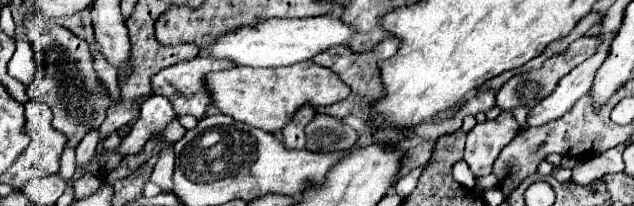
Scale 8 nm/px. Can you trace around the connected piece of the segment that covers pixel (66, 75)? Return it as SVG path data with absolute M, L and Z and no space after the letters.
M29 19L23 25L39 63L39 71L33 83L27 87L27 95L33 101L49 105L53 111L53 129L67 137L65 147L77 147L89 129L99 129L105 121L111 97L107 95L107 85L101 81L93 69L93 53L89 43L75 37L69 29L59 25L55 19Z

